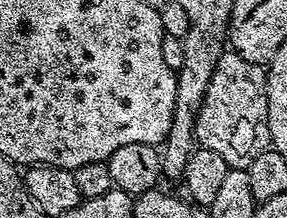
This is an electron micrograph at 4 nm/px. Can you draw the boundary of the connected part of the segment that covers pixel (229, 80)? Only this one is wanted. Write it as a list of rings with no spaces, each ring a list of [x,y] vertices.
[[[225,52],[217,60],[209,86],[201,100],[195,120],[195,140],[221,156],[231,168],[245,168],[254,158],[271,146],[267,107],[267,71],[249,64],[240,54]]]

